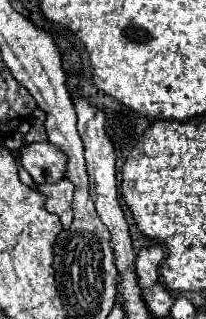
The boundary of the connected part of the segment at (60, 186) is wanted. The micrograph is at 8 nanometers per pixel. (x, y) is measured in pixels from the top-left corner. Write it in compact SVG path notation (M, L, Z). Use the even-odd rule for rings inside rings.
M58 180L54 184L38 186L38 192L46 196L46 210L60 216L62 228L70 226L72 222L72 194L74 186L68 180Z

